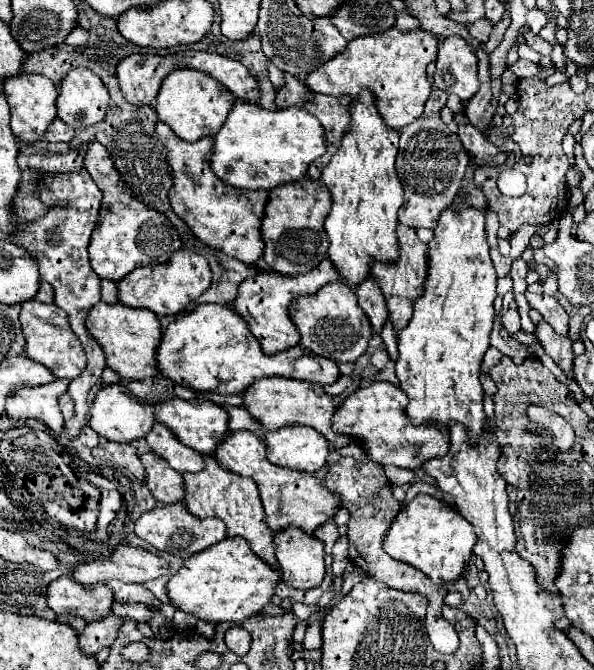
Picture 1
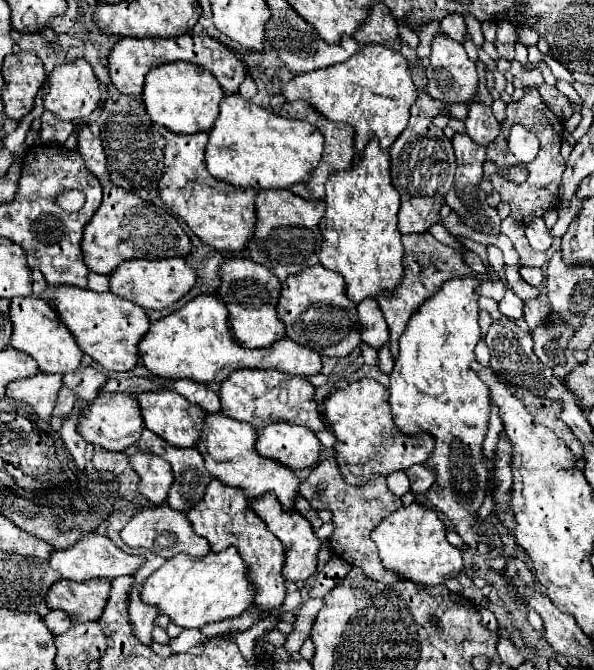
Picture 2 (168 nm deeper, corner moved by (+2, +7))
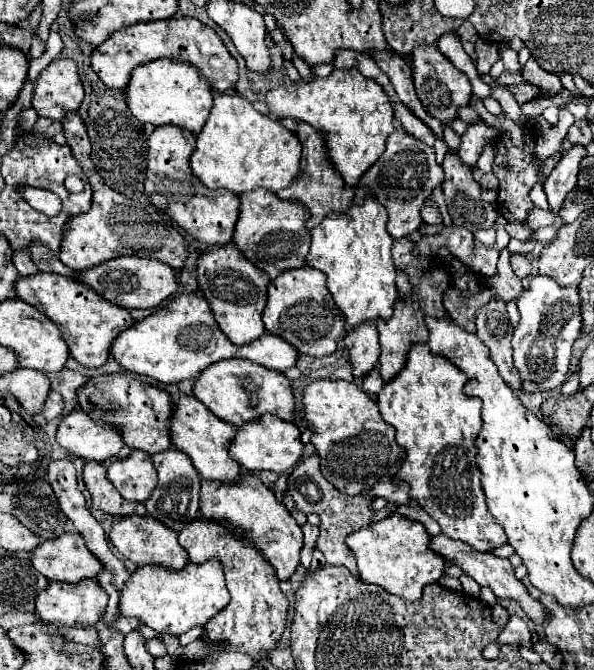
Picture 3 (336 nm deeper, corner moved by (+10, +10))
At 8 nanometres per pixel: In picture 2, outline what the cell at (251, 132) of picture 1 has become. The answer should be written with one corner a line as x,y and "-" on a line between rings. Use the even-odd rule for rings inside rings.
239,93
225,95
221,99
221,113
209,131
209,143
205,151
205,163
209,173
225,183
231,183
235,187
249,187
255,191
261,189
289,189
295,183
309,183
309,177
313,169
321,161
321,149
323,149
323,137
317,131
317,127
309,125
307,121
299,119
285,119
281,115
275,115
247,99
243,99

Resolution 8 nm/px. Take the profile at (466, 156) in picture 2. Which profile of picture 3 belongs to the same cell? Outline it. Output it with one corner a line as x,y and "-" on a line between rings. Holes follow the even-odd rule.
447,152
443,170
443,194
453,224
463,226
469,232
491,228
497,220
497,210
493,204
481,200
481,186
475,182
471,166
461,162
457,152

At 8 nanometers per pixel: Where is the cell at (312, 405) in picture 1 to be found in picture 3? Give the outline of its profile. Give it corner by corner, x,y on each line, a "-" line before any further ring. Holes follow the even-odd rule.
221,360
205,368
193,386
193,394
221,420
243,426
263,414
275,414
285,422
293,422
295,398
291,382
283,372
267,370
249,360

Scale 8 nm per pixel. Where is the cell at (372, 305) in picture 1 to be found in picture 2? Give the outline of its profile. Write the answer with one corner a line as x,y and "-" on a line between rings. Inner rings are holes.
361,301
357,311
361,323
361,341
373,349
381,349
389,341
389,329
377,301

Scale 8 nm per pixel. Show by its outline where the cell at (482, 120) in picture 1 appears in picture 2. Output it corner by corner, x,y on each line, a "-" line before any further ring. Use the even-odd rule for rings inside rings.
481,103
469,105
469,117
467,117
465,125
467,125
467,135
477,145
489,145
501,133
501,125
493,117
491,107
481,105

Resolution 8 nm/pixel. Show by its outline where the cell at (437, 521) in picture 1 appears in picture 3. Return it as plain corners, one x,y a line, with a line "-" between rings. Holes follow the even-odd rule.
391,514
385,520
373,522
367,528
361,528
345,540
357,558
359,578
371,584
379,584
385,590
415,602
421,598
421,590
427,584
439,582
445,570
445,560
431,550
429,532
421,522
405,518
401,514

